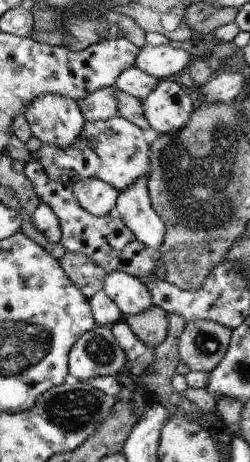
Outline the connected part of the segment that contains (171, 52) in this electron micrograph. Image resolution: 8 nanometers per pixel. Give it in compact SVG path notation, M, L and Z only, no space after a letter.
M170 43L160 46L146 44L140 49L134 67L161 81L184 72L192 58L188 50L179 46L174 48Z

